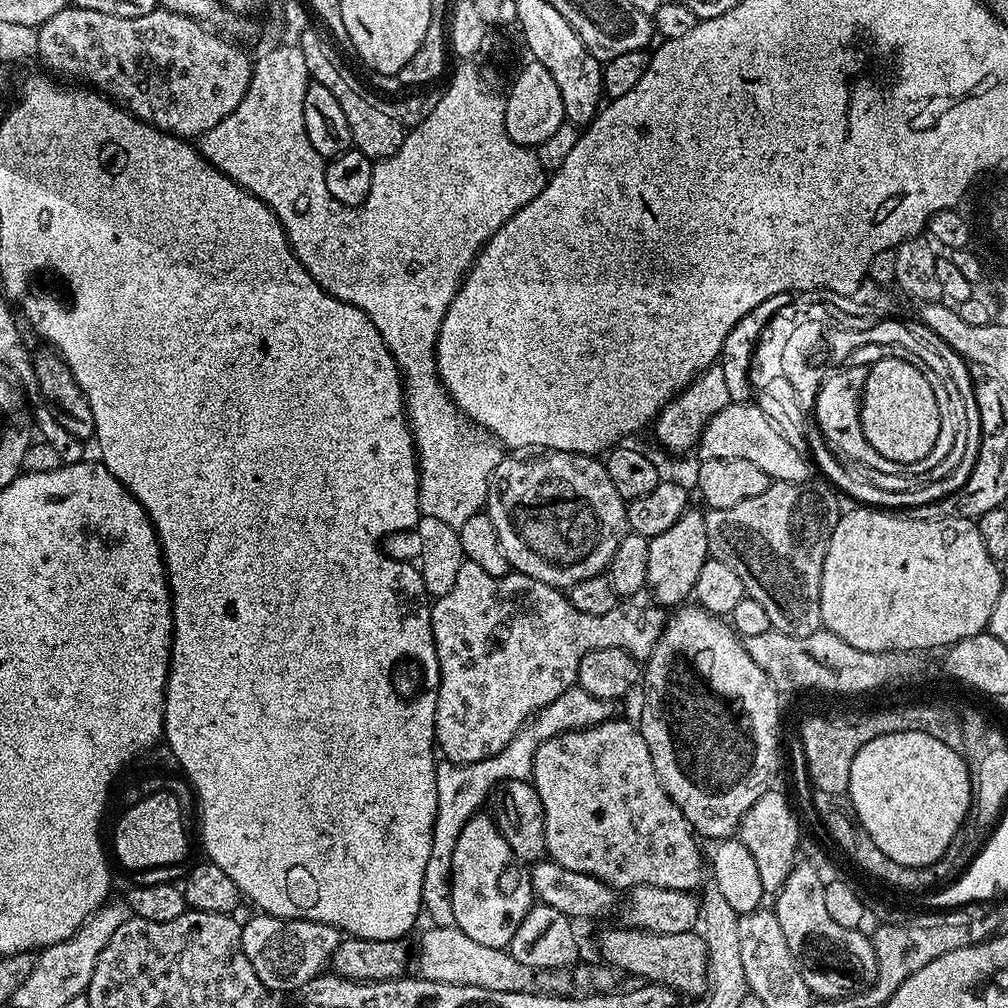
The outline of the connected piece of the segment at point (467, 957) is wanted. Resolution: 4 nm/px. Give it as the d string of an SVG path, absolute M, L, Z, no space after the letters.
M428 926L420 936L420 949L414 952L414 968L421 980L450 982L462 986L482 986L486 990L531 992L537 987L537 969L518 962L512 953L494 946L482 946L474 938L462 934L455 926Z

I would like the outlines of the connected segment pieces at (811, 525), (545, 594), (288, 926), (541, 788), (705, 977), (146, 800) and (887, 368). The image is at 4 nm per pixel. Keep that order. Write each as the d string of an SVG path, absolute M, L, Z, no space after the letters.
M812 478L801 484L772 482L769 483L766 490L762 490L762 494L757 494L754 498L746 498L746 502L738 502L738 506L730 506L726 510L711 509L704 518L709 557L733 568L734 574L738 574L738 578L742 581L744 595L754 598L754 602L759 602L766 610L766 615L769 616L772 623L772 631L790 634L794 638L806 638L806 634L814 634L821 631L822 606L820 605L820 591L822 590L822 562L826 560L826 550L830 546L830 534L834 534L834 526L842 515L842 507L840 508L841 497L827 483L819 483L815 484L815 479Z
M465 560L458 570L458 578L454 578L454 586L450 594L435 597L432 604L432 633L434 634L434 646L438 654L438 666L440 667L440 685L436 691L436 748L443 759L455 764L469 764L470 762L482 762L494 754L502 751L512 741L514 734L524 729L524 725L541 712L558 694L566 694L576 684L578 678L578 666L582 666L582 658L599 648L621 648L631 652L637 662L646 662L658 642L658 638L664 633L666 612L663 607L639 608L636 602L629 608L617 606L606 614L582 614L582 610L574 610L574 606L568 601L567 595L561 589L550 586L546 582L538 582L538 578L530 578L526 574L515 570L509 571L507 576L495 576L486 574L482 566L474 566L474 562Z
M255 914L242 924L242 950L254 966L269 993L295 993L310 978L321 975L329 967L334 950L338 950L342 939L341 929L313 920L283 920L281 916Z
M609 718L576 732L564 732L538 746L530 779L538 790L538 798L542 798L542 810L546 814L547 855L553 864L590 874L613 890L631 890L641 884L683 892L699 889L706 868L700 865L697 837L682 810L666 794L639 727L616 719Z
M623 927L608 928L600 936L600 956L609 964L609 969L617 968L632 976L644 976L640 978L653 984L664 984L688 996L696 996L709 987L708 950L699 931L658 934L642 928Z
M148 792L136 805L123 809L110 848L116 851L116 860L124 868L140 872L143 868L164 868L176 864L188 852L188 832L184 829L184 812L168 792Z
M896 354L885 356L888 356L885 360L880 360L868 368L864 397L860 403L862 434L866 434L866 442L870 442L870 446L874 446L874 450L878 450L878 454L882 454L883 457L891 458L895 462L916 462L926 458L926 454L934 450L940 428L939 400L935 396L933 381L925 376L923 367Z

